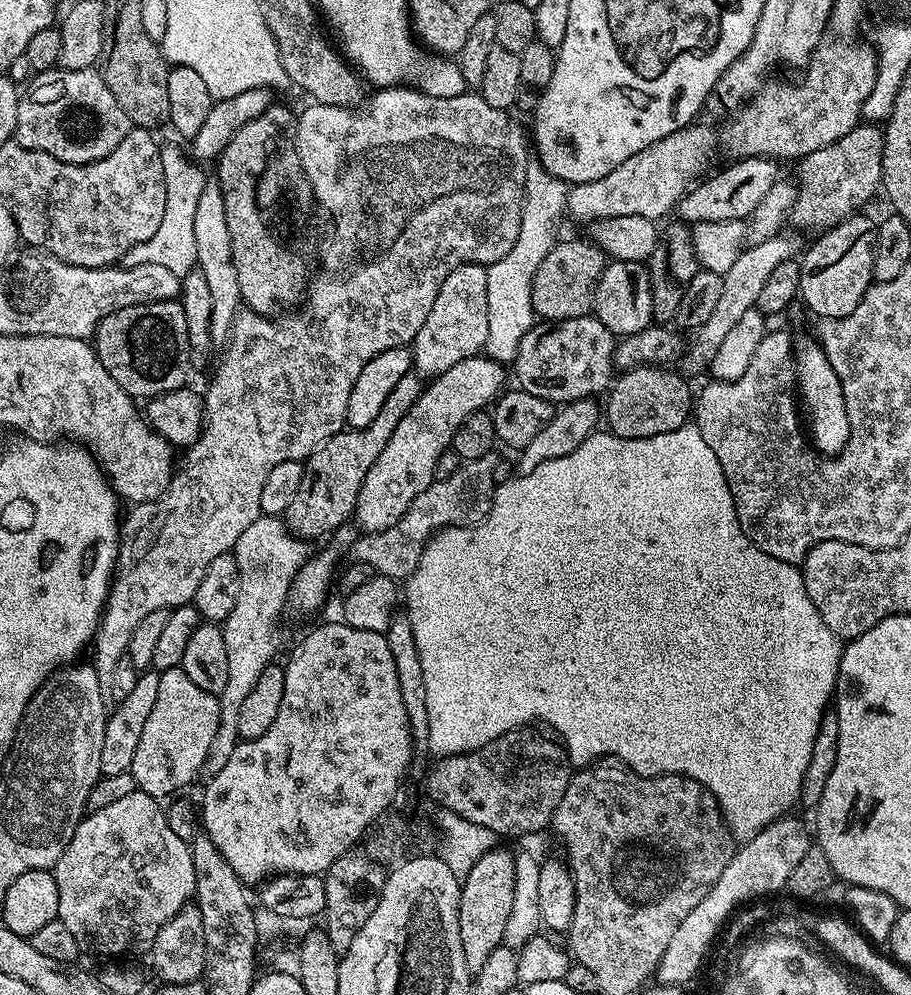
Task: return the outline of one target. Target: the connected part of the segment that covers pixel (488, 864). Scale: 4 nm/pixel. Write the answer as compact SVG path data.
M493 846L462 877L460 885L460 909L458 930L462 934L462 955L466 957L466 970L474 978L494 950L504 944L506 922L510 922L510 910L514 910L514 886L516 885L516 856L500 846Z

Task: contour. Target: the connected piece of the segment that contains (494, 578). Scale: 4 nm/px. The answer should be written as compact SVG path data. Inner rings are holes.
M692 422L684 424L678 430L670 430L670 434L658 434L654 438L634 438L633 440L623 440L607 431L600 430L586 438L578 446L576 452L562 457L558 462L541 464L530 474L525 476L516 474L505 485L496 486L496 492L492 495L490 514L481 524L469 524L466 528L444 528L429 540L422 550L422 558L418 566L408 575L403 585L402 604L403 607L404 604L408 607L406 615L414 630L414 640L418 642L418 658L422 658L422 675L426 681L426 714L430 722L428 748L436 751L437 757L457 757L466 752L473 752L516 728L535 725L534 722L537 720L538 723L549 724L553 728L551 731L559 737L564 751L568 753L569 765L587 766L597 758L615 758L633 768L640 776L685 776L698 782L715 798L716 805L724 814L725 824L732 831L733 841L736 842L754 838L754 834L758 834L775 820L781 819L787 813L784 811L792 803L795 805L799 801L802 774L806 774L806 766L810 766L810 750L814 750L814 738L818 738L818 726L822 722L824 713L829 711L833 703L836 679L840 673L842 641L839 636L832 633L830 626L826 626L826 622L822 622L822 614L818 614L814 602L810 602L810 594L806 594L803 571L797 565L787 564L766 554L740 529L740 524L736 520L734 498L726 482L726 474L722 474L722 466L714 450L706 446L706 438L702 438L702 434ZM620 492L624 492L624 496L628 496L628 492L636 492L636 532L628 548L628 556L620 556Z

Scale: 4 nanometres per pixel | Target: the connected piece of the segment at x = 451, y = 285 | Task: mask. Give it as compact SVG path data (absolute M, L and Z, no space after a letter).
M463 264L450 270L446 282L442 282L434 298L434 306L430 306L426 322L422 322L422 330L418 330L410 345L415 371L421 377L441 376L450 370L450 366L458 366L458 362L483 353L486 330L490 326L490 314L486 306L487 273L485 265Z

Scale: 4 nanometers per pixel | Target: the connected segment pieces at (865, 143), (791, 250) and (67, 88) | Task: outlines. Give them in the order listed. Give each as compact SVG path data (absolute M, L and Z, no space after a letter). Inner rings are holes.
M861 122L850 134L838 138L838 142L830 142L830 146L822 146L822 150L814 150L814 154L806 154L798 161L800 168L796 172L798 181L797 198L791 210L790 220L800 228L816 228L824 230L838 224L849 216L859 213L881 191L884 175L882 174L882 150L884 149L884 133L875 123Z
M779 234L757 245L748 244L744 251L738 254L738 258L734 258L734 266L723 272L722 294L714 305L714 314L710 314L710 318L706 318L702 327L691 333L692 341L689 339L686 344L682 365L684 364L683 371L689 377L698 375L703 368L705 371L711 365L726 334L730 334L730 329L746 315L746 310L756 307L758 294L762 294L762 285L766 283L766 278L770 278L772 271L777 266L782 266L782 262L793 259L801 251L799 238L786 235Z
M53 70L39 73L37 80L40 81L18 102L15 143L54 154L62 162L85 164L106 158L126 138L130 130L126 110L118 106L118 98L110 94L110 86L106 86L99 71Z

